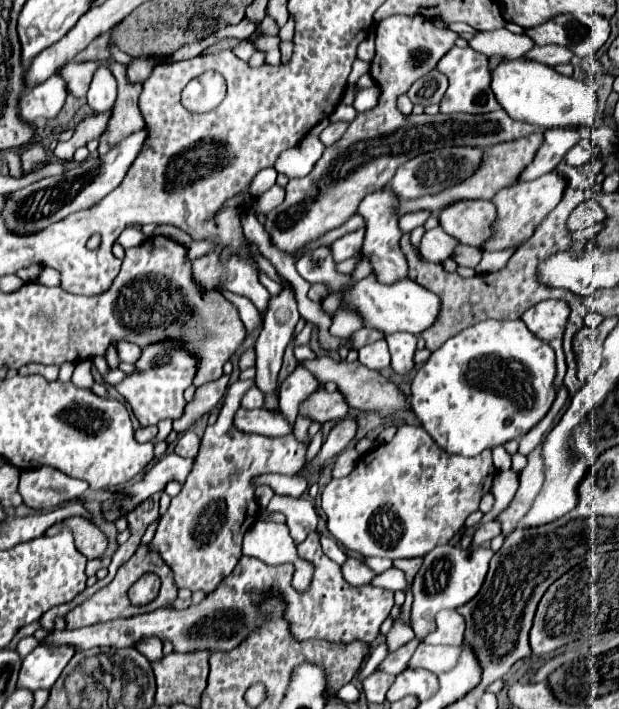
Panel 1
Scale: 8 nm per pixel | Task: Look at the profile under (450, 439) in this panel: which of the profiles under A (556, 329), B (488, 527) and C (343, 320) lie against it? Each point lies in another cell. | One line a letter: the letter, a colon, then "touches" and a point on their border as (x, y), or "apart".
A: touches (541, 340)
B: apart
C: apart

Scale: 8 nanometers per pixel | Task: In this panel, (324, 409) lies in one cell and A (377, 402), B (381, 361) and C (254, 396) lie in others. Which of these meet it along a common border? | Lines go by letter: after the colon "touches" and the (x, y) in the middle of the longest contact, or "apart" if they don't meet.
A: touches (344, 398)
B: apart
C: apart

